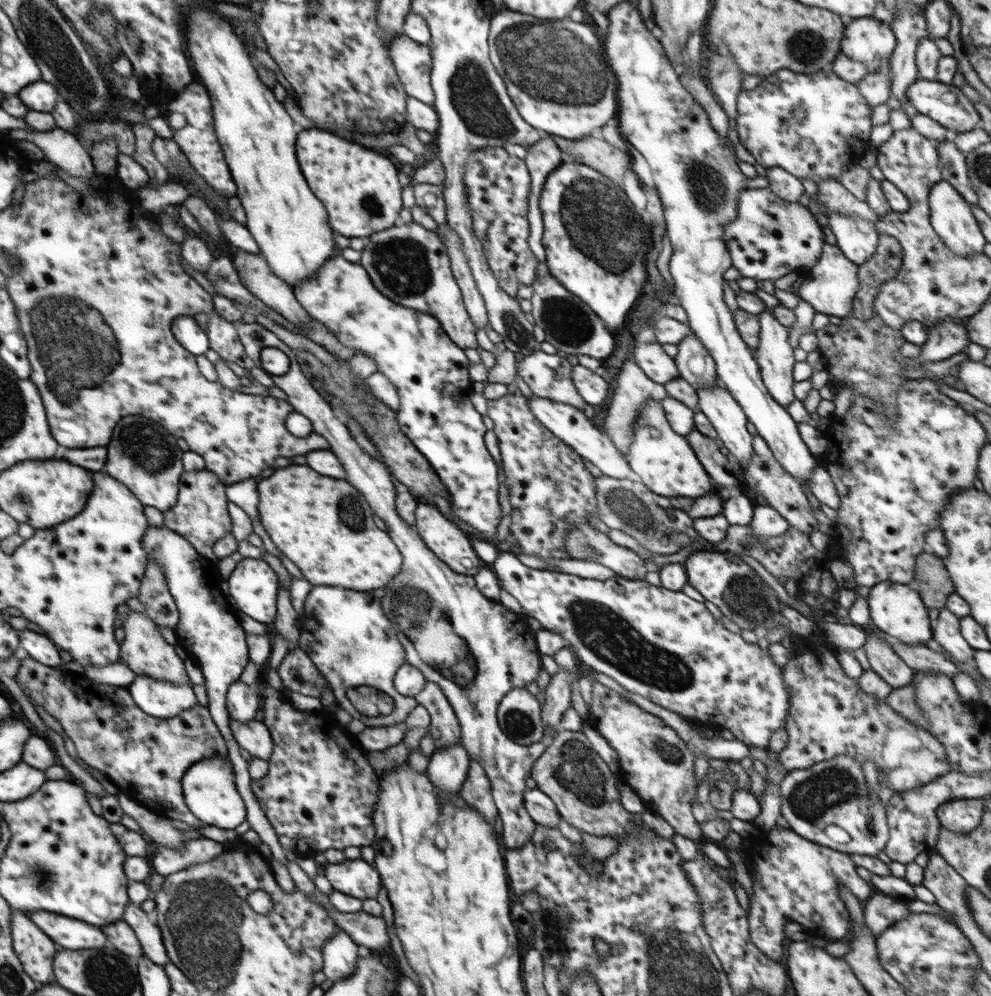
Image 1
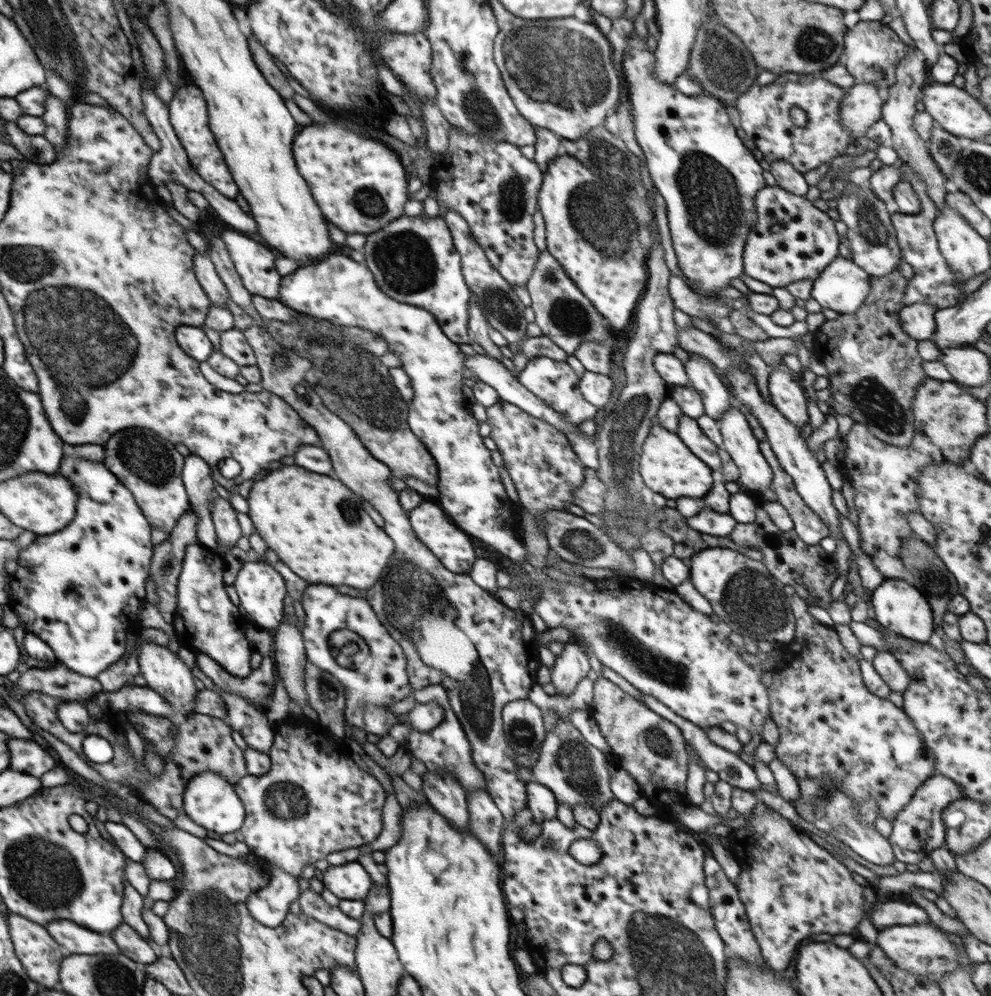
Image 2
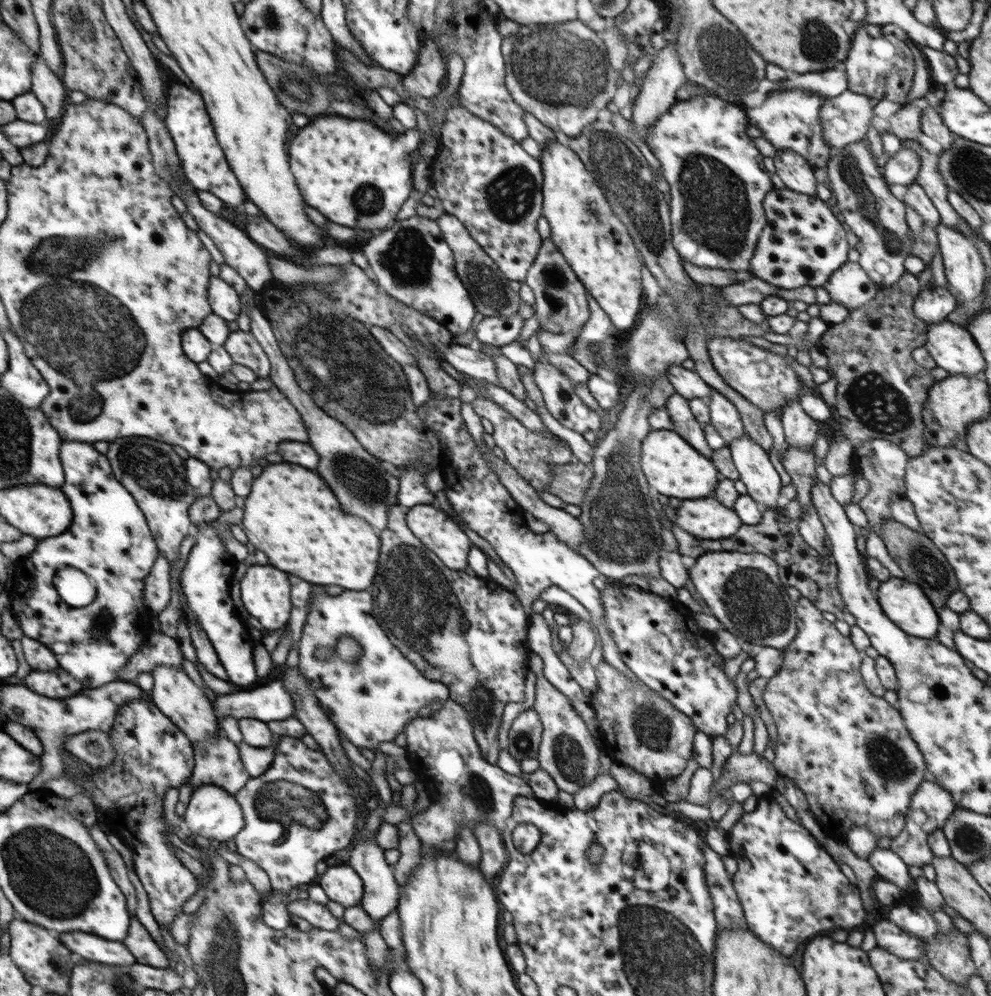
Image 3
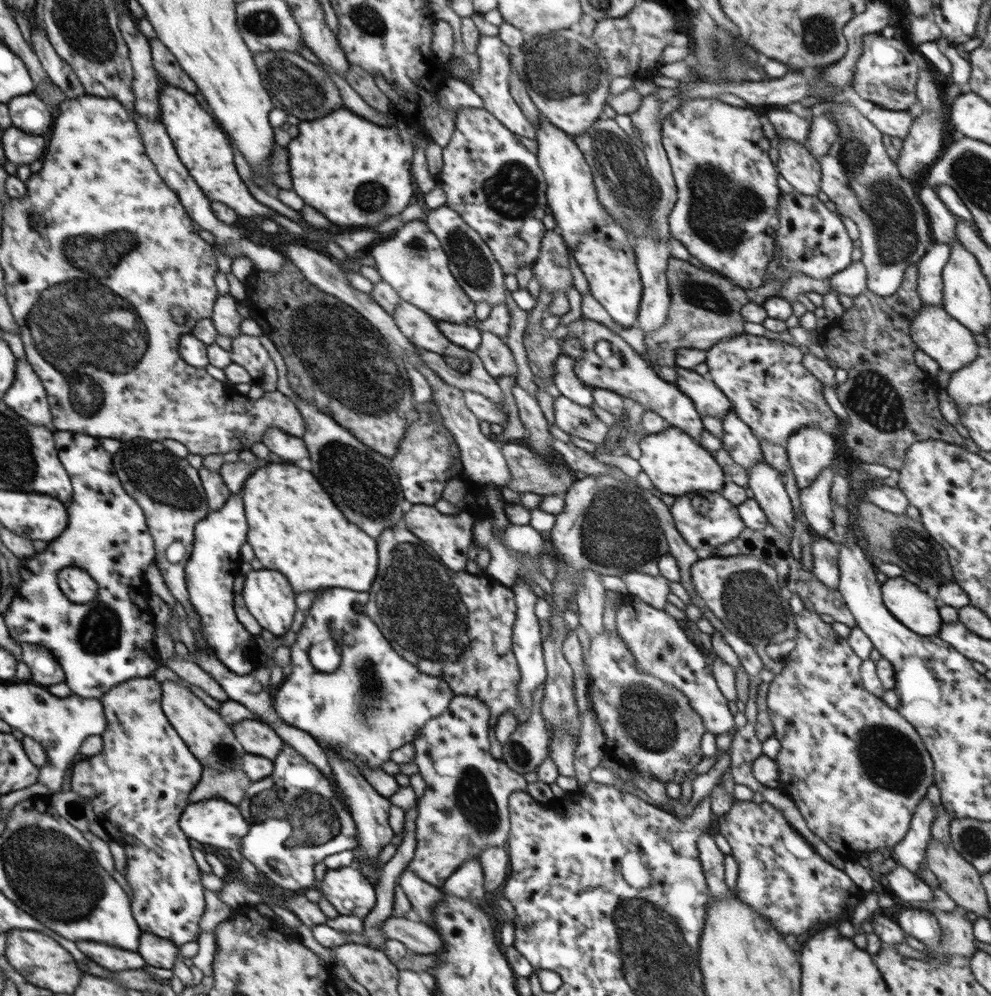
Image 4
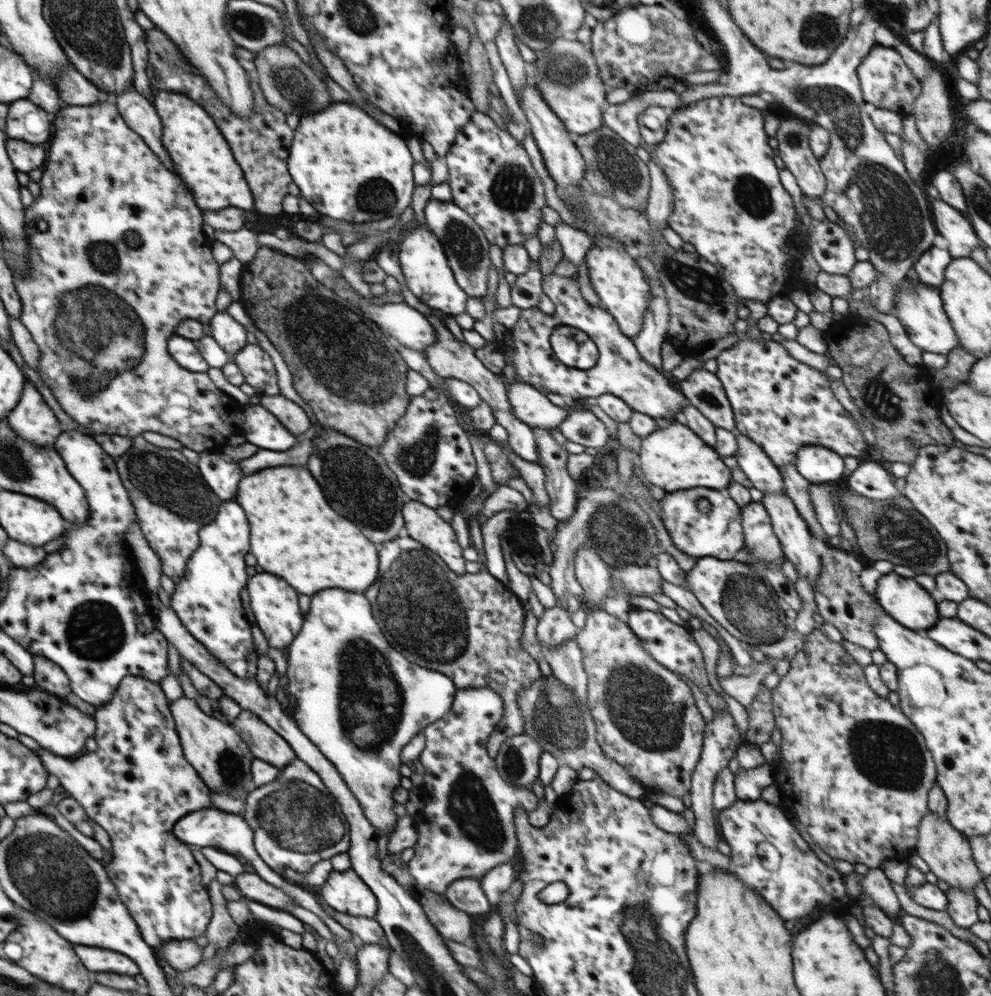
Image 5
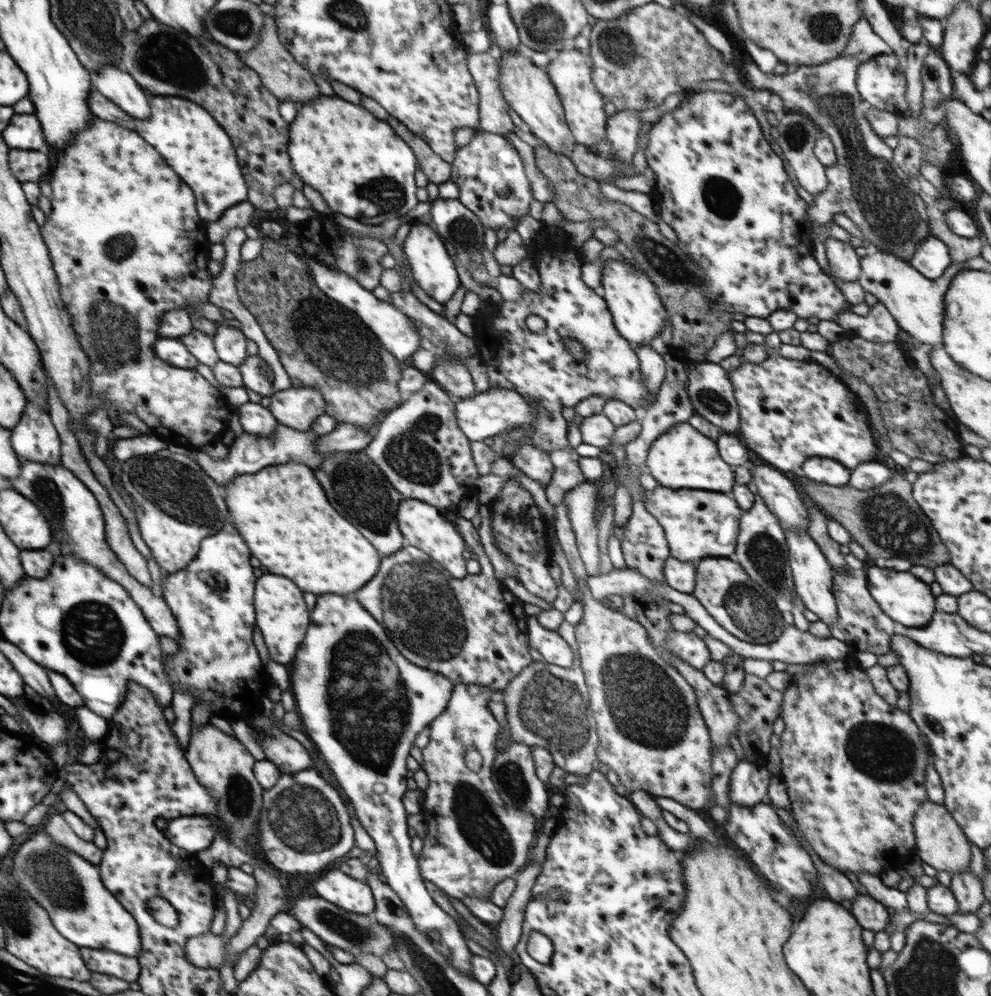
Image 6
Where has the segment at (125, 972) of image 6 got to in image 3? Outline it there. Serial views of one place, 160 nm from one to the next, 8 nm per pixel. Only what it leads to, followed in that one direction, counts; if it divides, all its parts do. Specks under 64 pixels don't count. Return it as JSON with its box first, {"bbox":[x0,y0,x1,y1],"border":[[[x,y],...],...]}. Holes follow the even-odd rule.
{"bbox":[60,932,137,966],"border":[[[64,932],[60,936],[66,948],[84,956],[86,960],[116,964],[116,966],[131,966],[137,962],[122,942],[98,938],[94,934],[84,934],[84,932]]]}

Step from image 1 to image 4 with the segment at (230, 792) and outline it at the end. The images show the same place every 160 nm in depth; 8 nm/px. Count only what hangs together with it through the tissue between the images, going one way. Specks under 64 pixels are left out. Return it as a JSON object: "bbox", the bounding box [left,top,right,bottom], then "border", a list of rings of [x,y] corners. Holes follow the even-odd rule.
{"bbox":[179,798,249,851],"border":[[[209,798],[190,803],[181,814],[179,827],[188,838],[192,838],[200,844],[239,851],[242,851],[243,838],[249,831],[249,824],[244,820],[239,808],[234,804],[228,804],[228,801],[223,798]]]}

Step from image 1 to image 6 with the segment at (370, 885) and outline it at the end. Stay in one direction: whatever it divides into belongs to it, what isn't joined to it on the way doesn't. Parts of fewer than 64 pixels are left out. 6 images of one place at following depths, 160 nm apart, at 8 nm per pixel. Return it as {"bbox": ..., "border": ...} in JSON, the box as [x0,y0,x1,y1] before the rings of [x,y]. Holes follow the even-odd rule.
{"bbox":[314,868,375,915],"border":[[[328,868],[316,876],[314,890],[319,898],[346,912],[372,915],[375,911],[375,899],[370,886],[344,874],[339,868]]]}

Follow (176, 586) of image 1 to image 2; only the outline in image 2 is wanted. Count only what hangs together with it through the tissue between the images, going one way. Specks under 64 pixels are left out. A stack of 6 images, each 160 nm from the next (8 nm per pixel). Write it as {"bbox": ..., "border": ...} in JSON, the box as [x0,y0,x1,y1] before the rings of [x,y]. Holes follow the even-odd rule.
{"bbox":[172,543,300,928],"border":[[[199,543],[188,545],[184,556],[177,580],[177,611],[172,623],[180,646],[197,654],[207,654],[228,674],[246,678],[253,671],[251,654],[254,650],[245,633],[251,621],[240,613],[238,605],[234,605],[226,593],[222,579],[223,556]],[[275,866],[271,869],[270,877],[268,886],[248,896],[246,906],[260,924],[276,928],[286,919],[289,906],[298,899],[300,891],[297,878]]]}

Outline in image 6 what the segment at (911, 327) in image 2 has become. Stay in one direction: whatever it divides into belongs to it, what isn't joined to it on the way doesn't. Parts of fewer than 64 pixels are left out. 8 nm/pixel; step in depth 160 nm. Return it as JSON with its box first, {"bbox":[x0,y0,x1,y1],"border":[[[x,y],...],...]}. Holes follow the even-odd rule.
{"bbox":[908,236,953,279],"border":[[[930,236],[916,245],[908,262],[926,278],[937,279],[946,272],[953,260],[944,242]]]}

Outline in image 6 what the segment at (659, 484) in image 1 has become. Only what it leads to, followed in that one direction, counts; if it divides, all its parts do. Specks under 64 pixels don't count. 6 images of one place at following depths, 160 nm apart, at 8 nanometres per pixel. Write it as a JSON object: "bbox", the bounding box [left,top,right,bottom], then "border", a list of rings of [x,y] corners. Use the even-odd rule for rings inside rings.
{"bbox":[645,422,736,494],"border":[[[688,422],[672,426],[652,443],[645,465],[647,473],[652,474],[662,486],[670,490],[692,488],[729,494],[736,484],[733,468],[718,456],[716,442],[695,430]]]}

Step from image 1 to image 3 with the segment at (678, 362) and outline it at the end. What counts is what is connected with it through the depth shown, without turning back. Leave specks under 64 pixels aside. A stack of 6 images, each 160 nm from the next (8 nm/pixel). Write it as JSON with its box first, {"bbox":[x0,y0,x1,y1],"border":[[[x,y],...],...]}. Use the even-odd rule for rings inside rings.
{"bbox":[707,388,746,446],"border":[[[713,388],[708,398],[710,398],[710,400],[707,401],[708,410],[710,410],[710,423],[722,436],[727,446],[746,434],[744,424],[742,424],[742,420],[740,420],[740,414],[732,402],[728,401],[728,399],[717,390],[713,390]]]}

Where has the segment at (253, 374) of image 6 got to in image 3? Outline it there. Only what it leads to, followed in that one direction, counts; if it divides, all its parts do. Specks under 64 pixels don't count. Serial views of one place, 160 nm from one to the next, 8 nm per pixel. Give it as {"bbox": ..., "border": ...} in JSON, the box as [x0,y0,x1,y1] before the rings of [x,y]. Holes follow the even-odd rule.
{"bbox":[223,329,271,379],"border":[[[241,329],[230,332],[223,346],[236,364],[253,370],[258,379],[269,378],[271,362],[252,333]]]}

